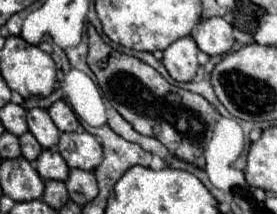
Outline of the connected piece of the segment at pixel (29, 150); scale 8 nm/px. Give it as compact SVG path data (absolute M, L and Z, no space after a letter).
M28 131L28 133L24 133L24 135L20 137L20 145L22 145L22 157L28 159L30 163L34 163L36 157L40 155L40 151L42 151L40 143L36 141L36 137Z

